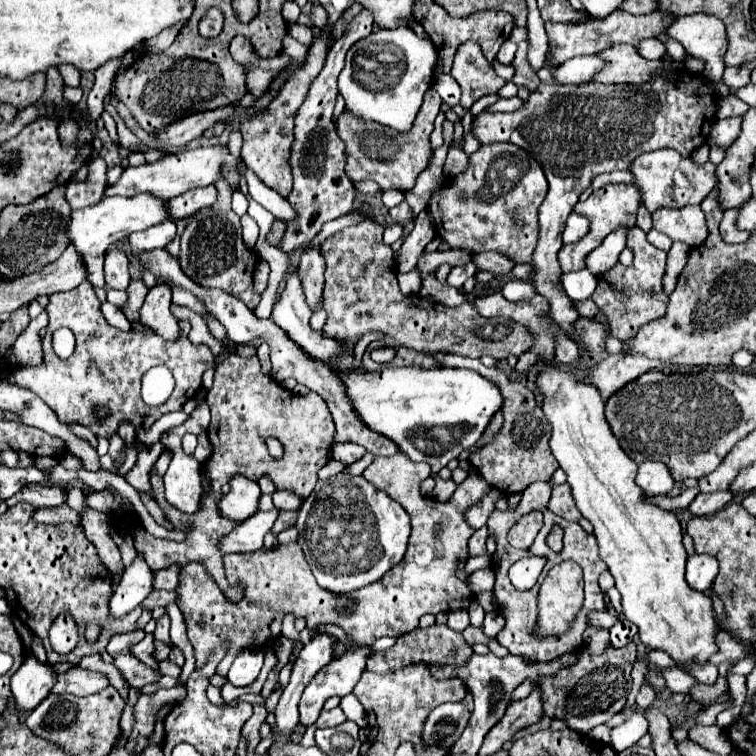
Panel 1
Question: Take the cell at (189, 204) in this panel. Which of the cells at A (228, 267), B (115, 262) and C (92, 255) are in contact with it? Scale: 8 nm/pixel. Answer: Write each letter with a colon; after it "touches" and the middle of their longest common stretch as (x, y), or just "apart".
A: touches (208, 206)
B: apart
C: touches (170, 209)

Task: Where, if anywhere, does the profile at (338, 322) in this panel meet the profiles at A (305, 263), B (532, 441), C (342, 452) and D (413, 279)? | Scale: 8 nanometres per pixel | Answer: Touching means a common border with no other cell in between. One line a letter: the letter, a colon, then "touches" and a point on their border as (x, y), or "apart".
A: touches (323, 275)
B: touches (457, 354)
C: apart
D: touches (401, 289)

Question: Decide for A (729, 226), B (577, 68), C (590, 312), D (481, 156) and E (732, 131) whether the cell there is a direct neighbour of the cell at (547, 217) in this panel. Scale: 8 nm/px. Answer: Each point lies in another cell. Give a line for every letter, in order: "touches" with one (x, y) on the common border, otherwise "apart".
A: apart
B: touches (575, 83)
C: touches (574, 307)
D: touches (545, 178)
E: touches (710, 130)

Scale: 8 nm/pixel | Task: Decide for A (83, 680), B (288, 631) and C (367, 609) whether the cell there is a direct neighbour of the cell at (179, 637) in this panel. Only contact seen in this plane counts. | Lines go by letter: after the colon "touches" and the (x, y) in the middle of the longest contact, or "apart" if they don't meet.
A: apart
B: apart
C: touches (187, 634)

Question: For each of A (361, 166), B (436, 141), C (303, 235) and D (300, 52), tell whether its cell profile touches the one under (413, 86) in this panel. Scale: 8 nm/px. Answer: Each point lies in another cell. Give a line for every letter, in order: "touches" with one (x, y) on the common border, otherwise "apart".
A: touches (386, 124)
B: apart
C: touches (346, 54)
D: apart

